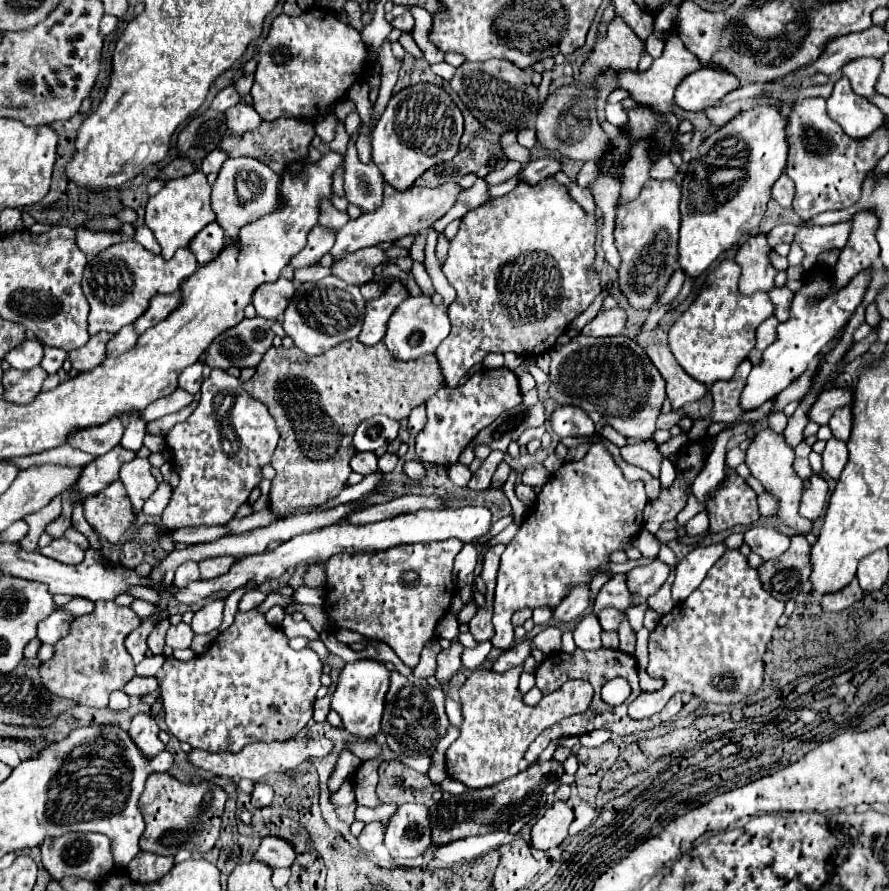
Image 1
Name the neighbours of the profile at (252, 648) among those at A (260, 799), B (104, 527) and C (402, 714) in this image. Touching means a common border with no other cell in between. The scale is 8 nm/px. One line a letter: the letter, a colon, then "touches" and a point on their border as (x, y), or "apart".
A: apart
B: apart
C: apart

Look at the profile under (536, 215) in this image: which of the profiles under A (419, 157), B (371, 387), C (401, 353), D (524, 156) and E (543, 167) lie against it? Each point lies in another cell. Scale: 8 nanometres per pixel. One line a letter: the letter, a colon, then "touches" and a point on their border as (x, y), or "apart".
A: apart
B: touches (440, 369)
C: touches (448, 333)
D: apart
E: touches (536, 183)

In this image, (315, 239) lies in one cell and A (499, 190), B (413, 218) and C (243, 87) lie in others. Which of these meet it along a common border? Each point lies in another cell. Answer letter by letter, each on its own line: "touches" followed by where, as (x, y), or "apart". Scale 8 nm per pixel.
A: apart
B: touches (333, 242)
C: apart

